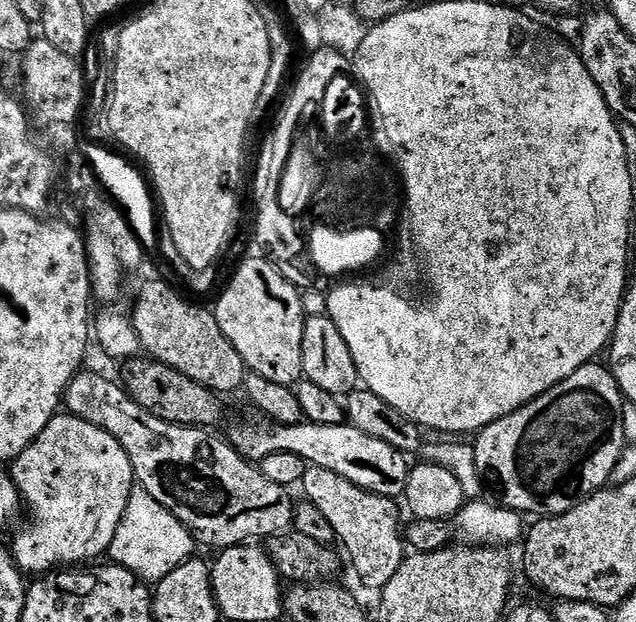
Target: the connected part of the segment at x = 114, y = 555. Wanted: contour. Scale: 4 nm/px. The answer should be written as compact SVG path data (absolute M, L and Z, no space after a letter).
M135 481L124 484L119 511L108 534L106 556L117 571L125 571L136 583L151 583L161 578L173 565L185 558L188 539L184 531L163 511L148 500L148 495Z

